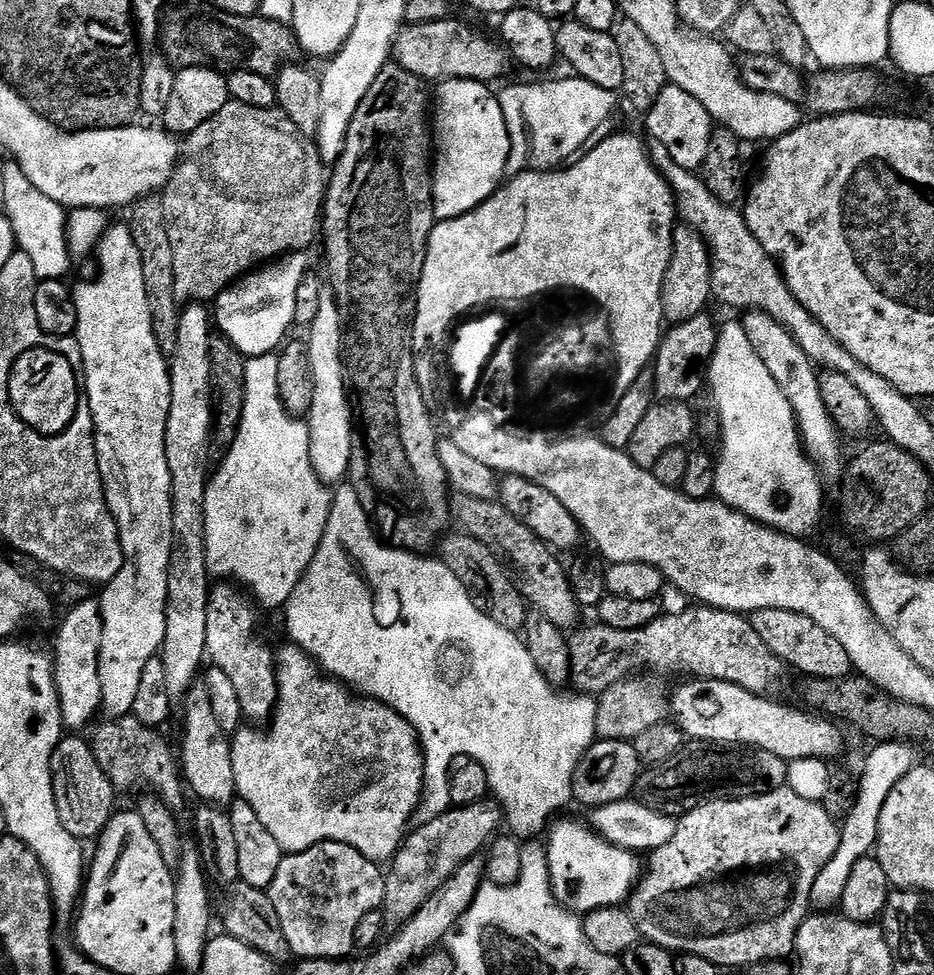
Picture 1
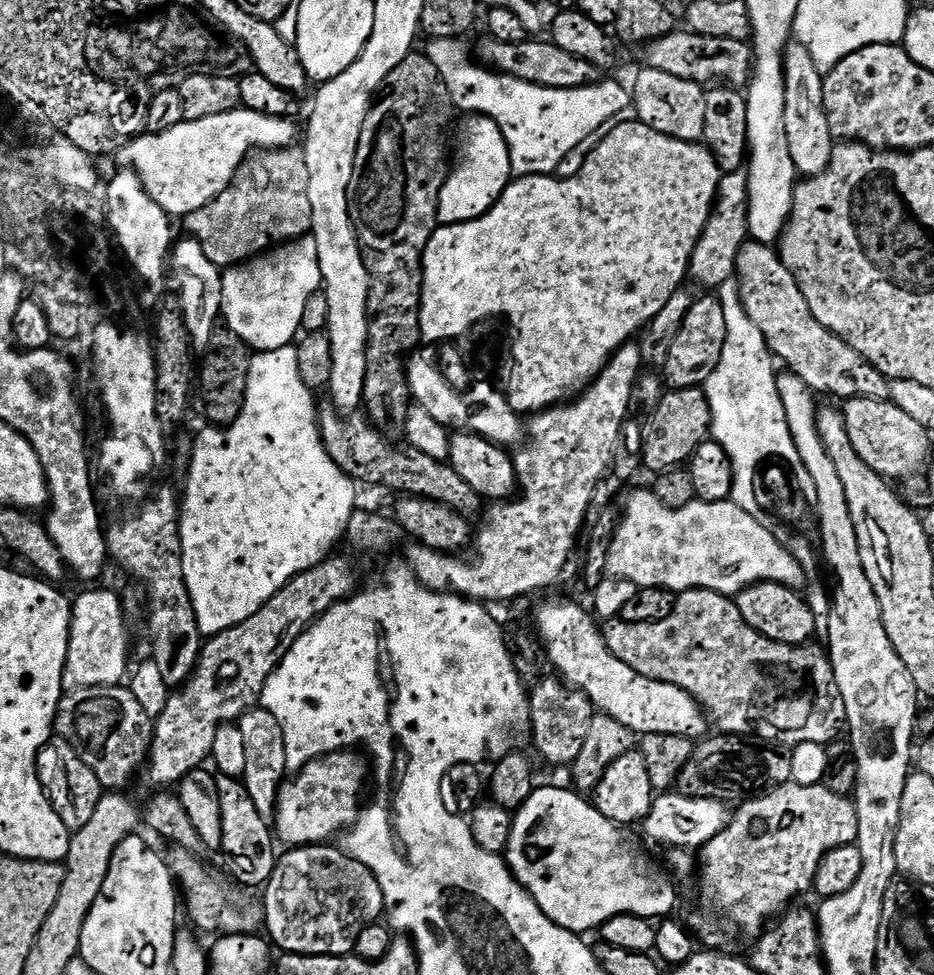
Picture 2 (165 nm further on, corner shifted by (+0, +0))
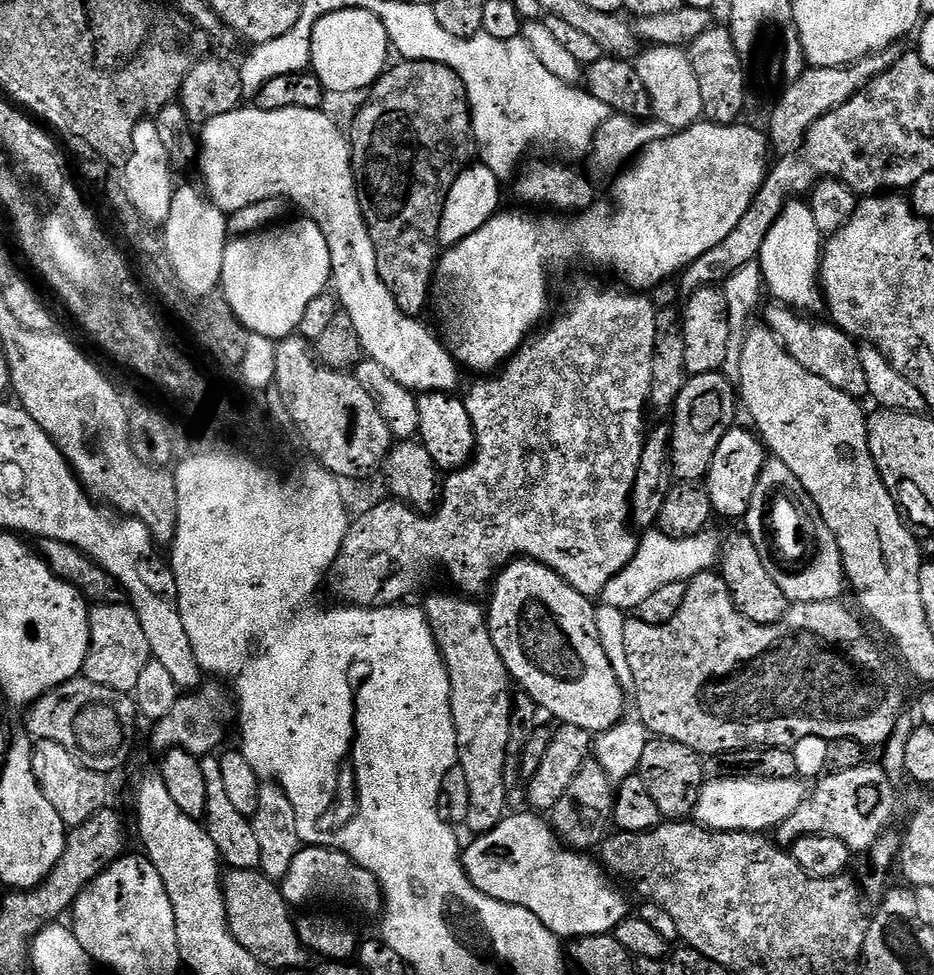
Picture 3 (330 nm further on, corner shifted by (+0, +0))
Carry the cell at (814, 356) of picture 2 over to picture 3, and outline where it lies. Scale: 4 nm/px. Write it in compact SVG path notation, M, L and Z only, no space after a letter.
M775 306L768 312L767 327L784 343L784 349L798 362L798 366L806 366L810 374L818 374L834 390L842 390L842 394L864 398L868 396L866 374L862 370L862 358L857 341L847 332L837 328L831 322L819 324L816 320L807 320L807 315L788 306Z

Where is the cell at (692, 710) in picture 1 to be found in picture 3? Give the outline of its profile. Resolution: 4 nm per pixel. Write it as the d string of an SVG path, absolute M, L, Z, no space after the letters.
M517 558L507 568L501 571L500 575L494 581L494 587L490 592L491 596L492 605L487 605L486 615L488 617L488 629L494 638L494 646L506 666L509 677L515 683L516 680L520 683L519 687L536 705L543 709L543 711L545 708L556 719L556 722L578 726L582 730L593 734L608 732L625 719L624 696L626 696L626 690L618 682L618 678L614 674L614 666L610 666L610 658L606 658L606 654L602 650L602 642L598 638L598 626L596 625L596 608L589 597L578 594L578 590L574 590L570 585L565 584L563 578L554 570L550 570L544 564L537 564L535 560L529 560L527 558Z

